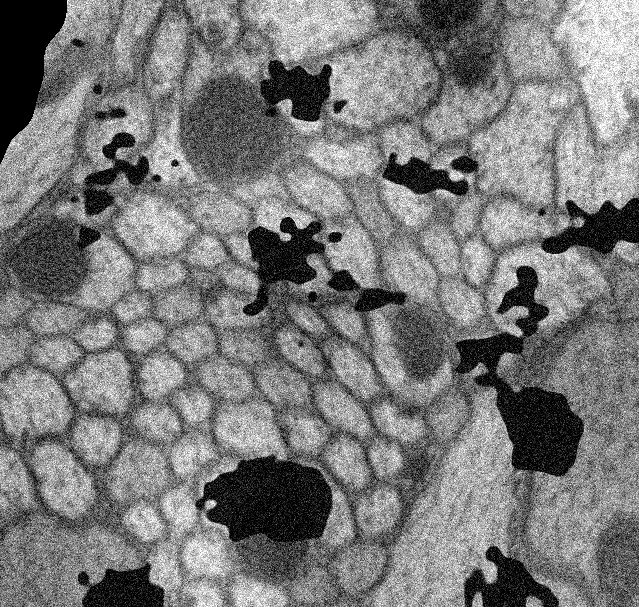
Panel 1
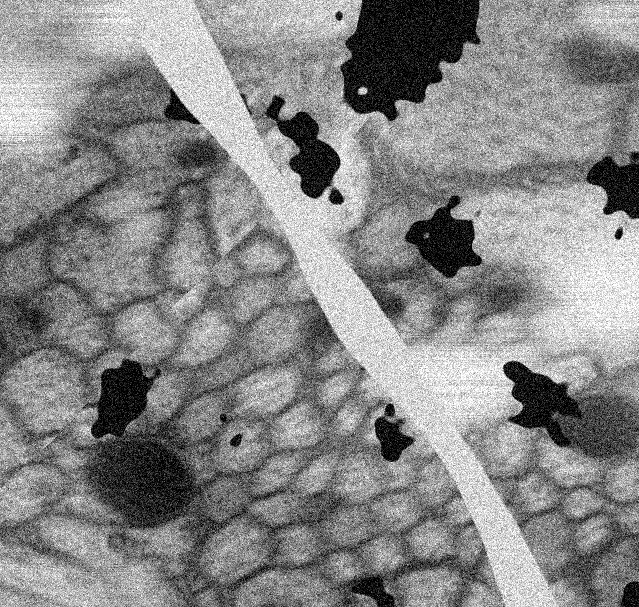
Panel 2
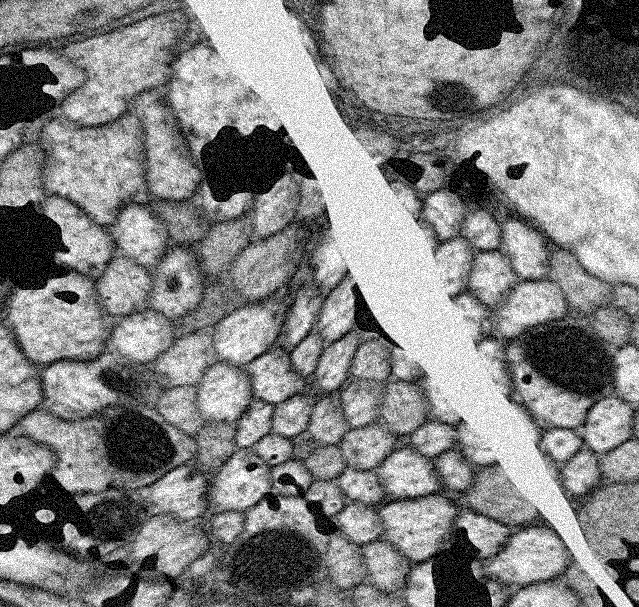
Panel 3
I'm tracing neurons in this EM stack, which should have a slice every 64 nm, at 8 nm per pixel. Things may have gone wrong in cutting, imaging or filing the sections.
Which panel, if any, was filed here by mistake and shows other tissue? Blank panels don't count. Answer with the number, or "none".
none

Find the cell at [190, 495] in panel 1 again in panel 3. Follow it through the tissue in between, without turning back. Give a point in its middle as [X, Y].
[560, 445]

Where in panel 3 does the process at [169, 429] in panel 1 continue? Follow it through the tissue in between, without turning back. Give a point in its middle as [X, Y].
[456, 471]

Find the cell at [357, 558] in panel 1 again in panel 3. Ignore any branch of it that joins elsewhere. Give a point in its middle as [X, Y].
[581, 290]

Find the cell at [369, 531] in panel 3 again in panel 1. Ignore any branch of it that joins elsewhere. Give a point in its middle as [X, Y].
[95, 334]

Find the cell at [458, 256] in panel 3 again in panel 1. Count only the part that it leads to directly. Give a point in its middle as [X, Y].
[345, 412]

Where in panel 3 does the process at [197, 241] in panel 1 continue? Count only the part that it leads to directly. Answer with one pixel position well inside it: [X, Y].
[274, 448]

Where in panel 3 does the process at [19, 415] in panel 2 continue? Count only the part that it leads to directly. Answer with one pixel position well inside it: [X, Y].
[58, 315]

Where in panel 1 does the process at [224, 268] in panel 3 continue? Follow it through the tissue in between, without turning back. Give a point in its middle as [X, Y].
[444, 249]

